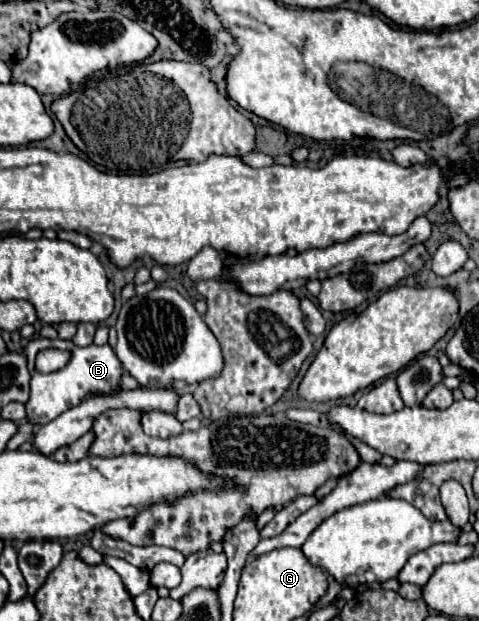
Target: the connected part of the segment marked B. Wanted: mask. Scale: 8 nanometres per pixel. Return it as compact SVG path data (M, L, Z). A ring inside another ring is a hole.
M37 338L31 340L25 348L27 360L29 360L29 372L31 372L31 398L27 402L27 420L33 424L33 432L37 432L39 428L47 422L55 419L63 412L67 412L73 406L79 406L83 400L91 398L91 396L105 396L111 392L117 392L121 388L121 378L125 374L121 360L115 356L115 350L105 344L105 346L87 346L87 348L79 348L75 346L71 340L47 340L47 338ZM43 348L59 348L71 354L71 360L67 362L65 368L61 368L55 374L41 374L35 368L35 358Z

